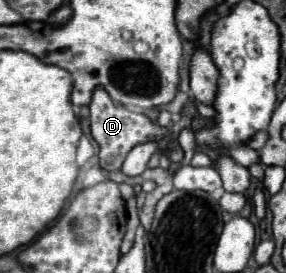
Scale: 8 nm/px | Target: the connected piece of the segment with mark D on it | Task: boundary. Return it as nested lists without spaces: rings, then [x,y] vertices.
[[[96,86],[94,88],[94,94],[92,94],[92,102],[90,102],[90,132],[92,132],[92,138],[98,142],[100,146],[100,166],[108,172],[116,172],[120,170],[126,154],[142,144],[142,142],[162,142],[170,132],[168,128],[160,126],[158,122],[152,122],[148,116],[144,114],[138,114],[138,112],[132,112],[128,110],[126,106],[122,104],[116,104],[110,94],[106,92],[104,86]]]

